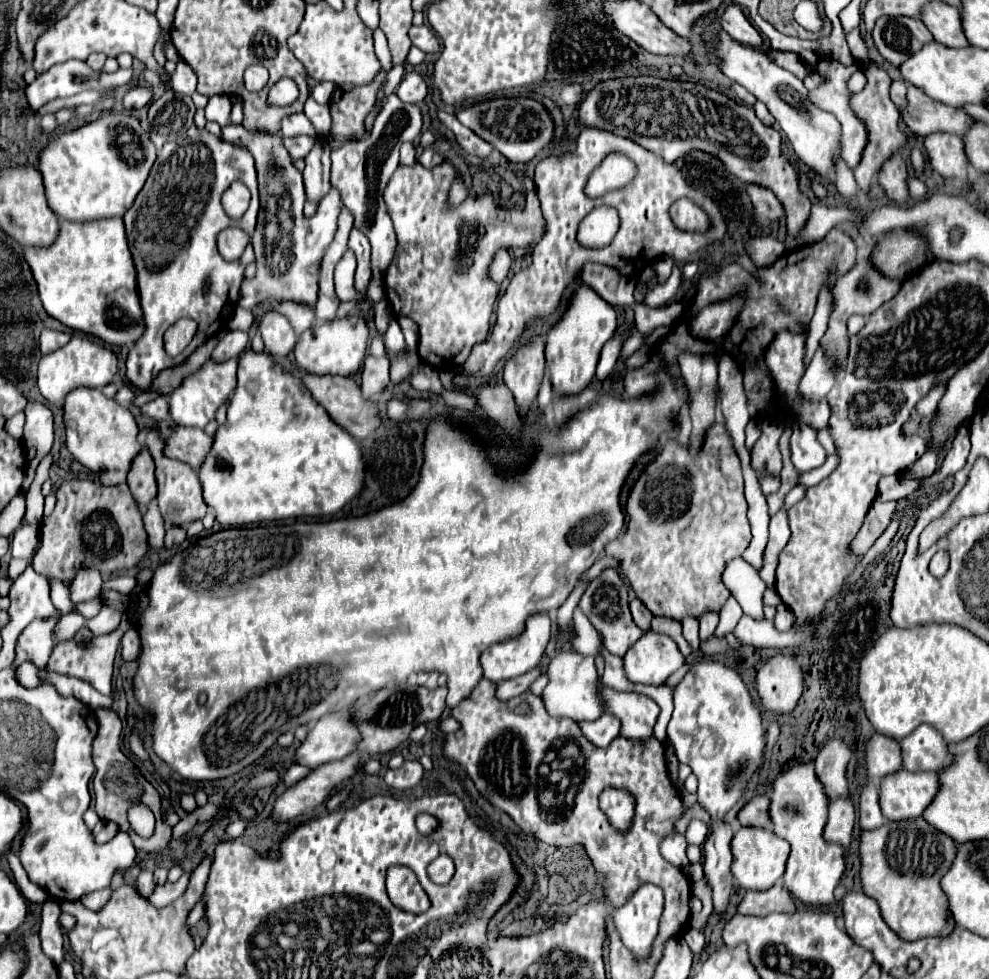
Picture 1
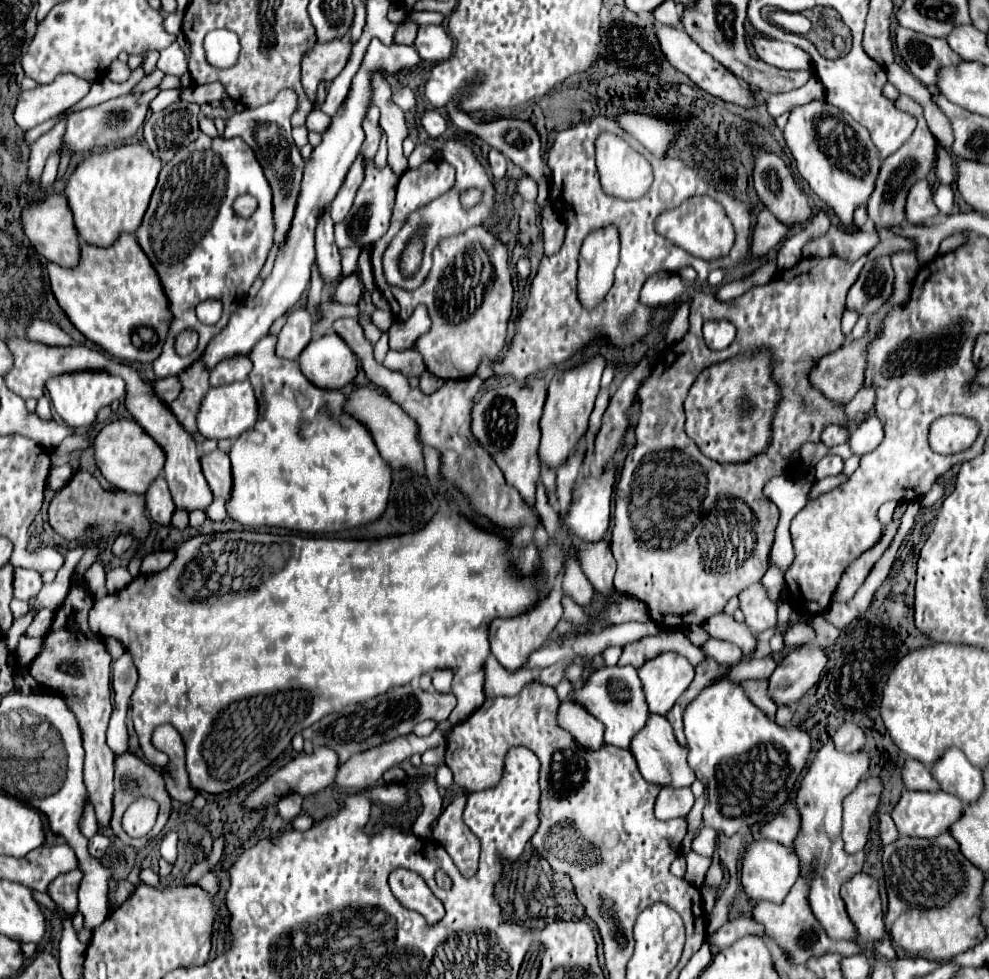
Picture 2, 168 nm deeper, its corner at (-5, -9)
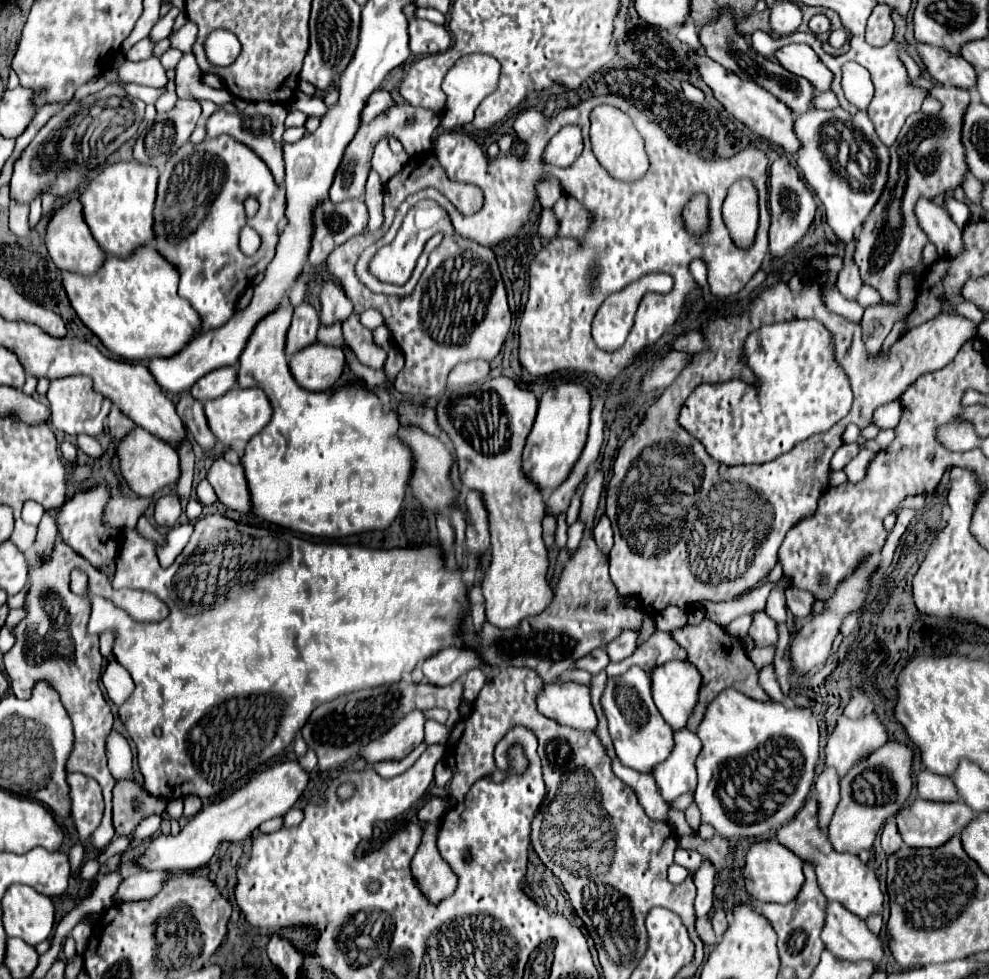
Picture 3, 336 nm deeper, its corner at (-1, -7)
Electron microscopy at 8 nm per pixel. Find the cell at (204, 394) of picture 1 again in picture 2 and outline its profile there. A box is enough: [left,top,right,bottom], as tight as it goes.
[197,381,259,439]

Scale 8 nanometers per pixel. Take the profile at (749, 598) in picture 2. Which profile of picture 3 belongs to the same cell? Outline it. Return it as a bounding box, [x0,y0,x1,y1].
[749,611,777,647]

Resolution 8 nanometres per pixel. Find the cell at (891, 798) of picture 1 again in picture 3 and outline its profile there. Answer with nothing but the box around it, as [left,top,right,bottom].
[895,797,973,847]

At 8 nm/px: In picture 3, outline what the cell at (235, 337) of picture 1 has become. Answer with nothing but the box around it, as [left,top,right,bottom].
[191,367,237,401]

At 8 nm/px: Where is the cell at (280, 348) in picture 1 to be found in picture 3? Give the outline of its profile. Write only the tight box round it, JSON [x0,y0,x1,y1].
[285,303,319,357]

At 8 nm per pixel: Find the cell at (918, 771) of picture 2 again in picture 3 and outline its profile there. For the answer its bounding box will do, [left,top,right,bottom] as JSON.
[917,769,957,801]

